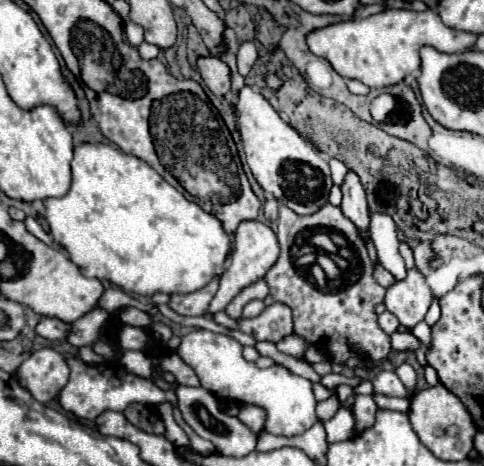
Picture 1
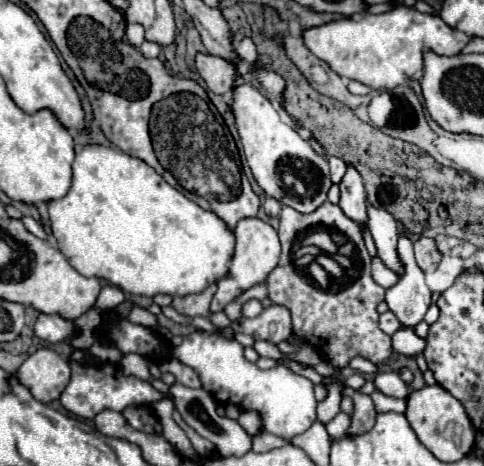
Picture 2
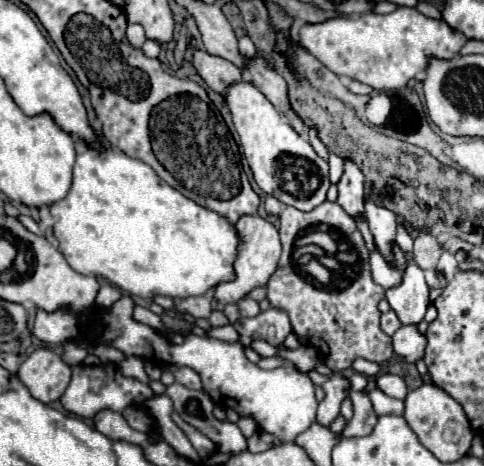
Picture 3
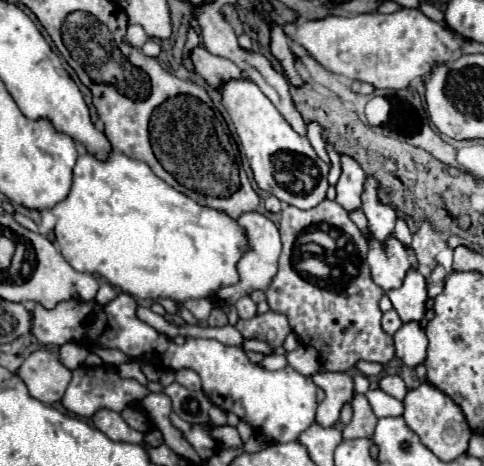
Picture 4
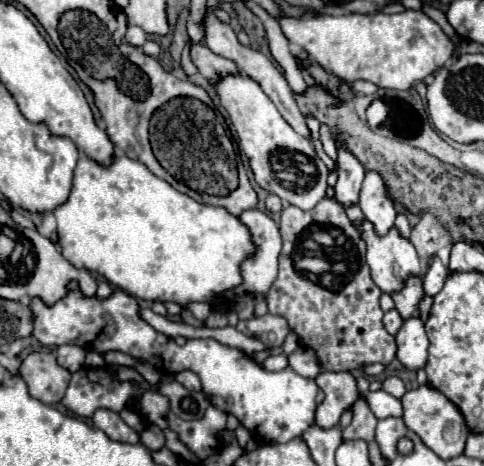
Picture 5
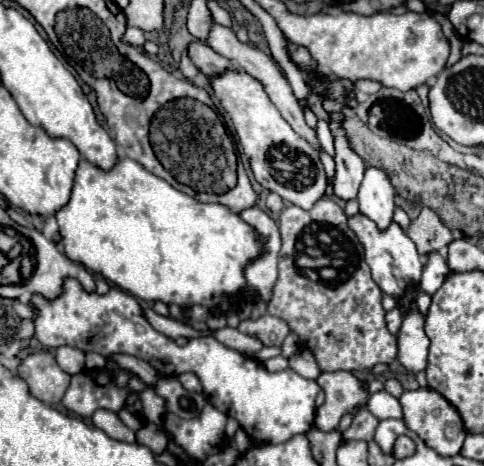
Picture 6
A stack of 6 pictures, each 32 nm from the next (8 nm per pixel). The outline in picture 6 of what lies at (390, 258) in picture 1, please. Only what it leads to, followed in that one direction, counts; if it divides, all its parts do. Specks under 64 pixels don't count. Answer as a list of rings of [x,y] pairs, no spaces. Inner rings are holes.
[[[366,168],[356,198],[364,216],[374,220],[380,230],[388,228],[388,224],[392,222],[396,192],[390,176],[382,168]]]

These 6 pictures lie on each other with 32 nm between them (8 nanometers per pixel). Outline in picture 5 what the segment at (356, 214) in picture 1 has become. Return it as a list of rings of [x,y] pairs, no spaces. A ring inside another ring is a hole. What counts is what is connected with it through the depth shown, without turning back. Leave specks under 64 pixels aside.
[[[336,140],[336,150],[338,150],[338,158],[336,158],[338,180],[334,186],[336,200],[342,202],[344,206],[350,206],[350,204],[358,202],[360,186],[364,180],[364,166],[352,152],[348,152],[344,148],[342,140]]]

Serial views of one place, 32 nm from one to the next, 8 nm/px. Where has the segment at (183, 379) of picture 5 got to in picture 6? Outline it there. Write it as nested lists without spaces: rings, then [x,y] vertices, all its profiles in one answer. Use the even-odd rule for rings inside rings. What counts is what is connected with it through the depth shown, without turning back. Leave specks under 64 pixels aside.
[[[180,374],[178,376],[178,380],[180,380],[180,384],[188,390],[188,392],[202,392],[202,384],[200,384],[200,380],[194,376],[194,374]]]

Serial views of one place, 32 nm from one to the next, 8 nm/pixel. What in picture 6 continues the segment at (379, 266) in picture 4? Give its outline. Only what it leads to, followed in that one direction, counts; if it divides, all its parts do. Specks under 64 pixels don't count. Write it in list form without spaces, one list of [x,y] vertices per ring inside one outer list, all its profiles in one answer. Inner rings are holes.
[[[356,214],[348,218],[348,226],[352,228],[352,232],[356,232],[356,238],[364,246],[364,260],[368,262],[372,278],[376,280],[380,290],[392,296],[394,300],[402,300],[402,296],[418,284],[422,274],[422,256],[416,252],[416,244],[406,236],[406,232],[396,222],[392,222],[386,230],[380,230],[364,214]]]

